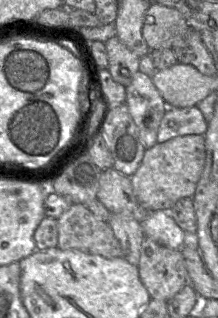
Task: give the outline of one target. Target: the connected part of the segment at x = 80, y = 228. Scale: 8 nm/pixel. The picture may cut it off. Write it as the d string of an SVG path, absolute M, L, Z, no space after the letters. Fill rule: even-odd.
M71 204L57 219L57 228L57 247L62 250L77 249L105 258L123 258L122 248L109 223L98 219L85 205Z

